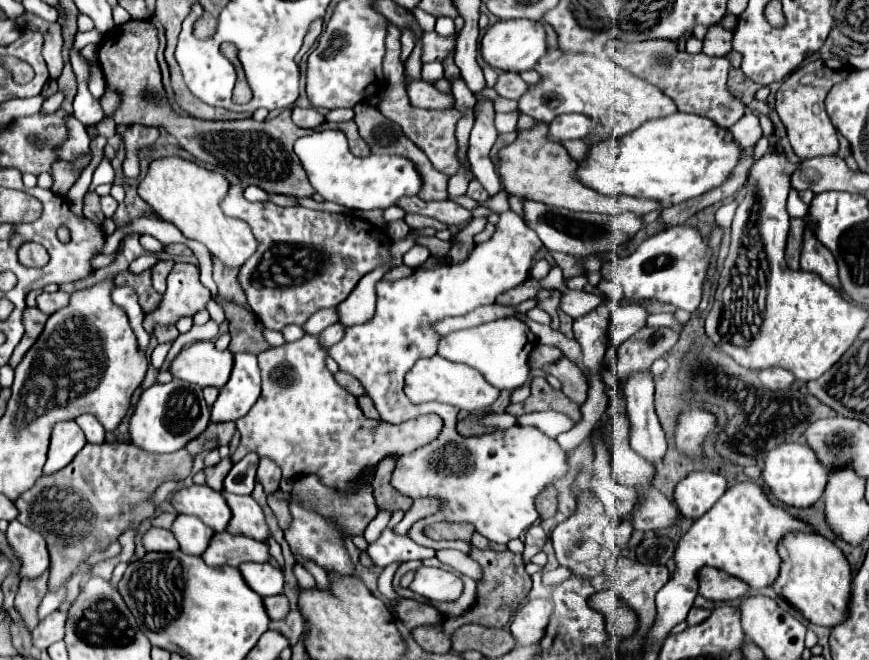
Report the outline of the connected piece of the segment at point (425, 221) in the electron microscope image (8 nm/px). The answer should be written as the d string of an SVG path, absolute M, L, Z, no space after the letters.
M406 214L404 220L410 228L426 228L426 226L434 228L434 230L444 230L446 228L446 224L442 224L434 218L428 218L428 216L420 216L420 214Z

